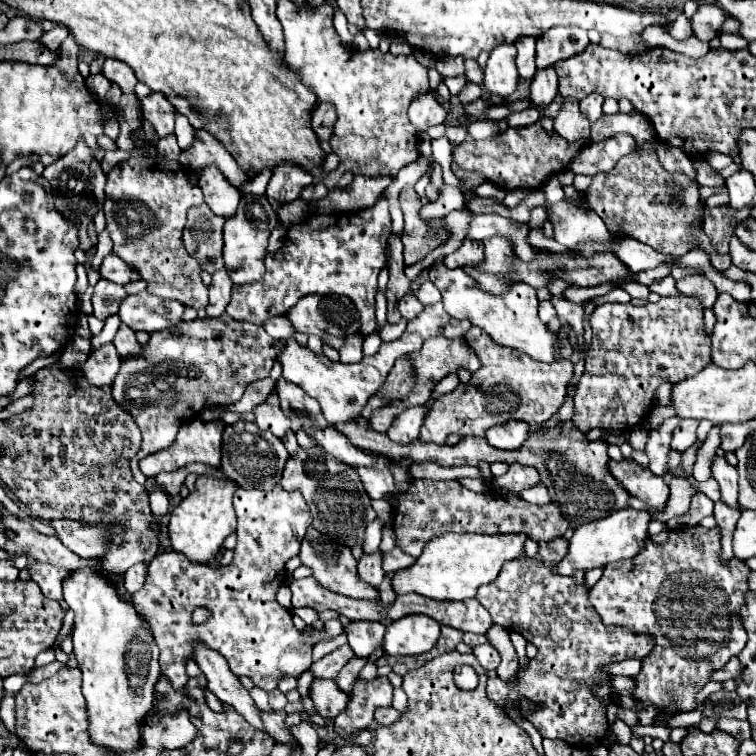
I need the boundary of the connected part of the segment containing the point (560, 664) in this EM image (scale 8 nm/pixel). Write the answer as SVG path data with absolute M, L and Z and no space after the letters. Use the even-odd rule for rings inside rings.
M562 537L548 541L548 543L540 543L540 551L538 551L536 557L524 555L522 559L512 559L510 563L506 563L502 567L500 575L492 583L482 585L478 589L476 599L490 611L492 621L502 625L502 627L506 623L506 629L518 631L520 635L524 635L526 641L530 641L538 649L538 657L530 659L530 665L524 671L520 671L520 675L518 675L520 681L518 681L516 687L500 681L496 677L496 679L488 679L486 693L500 707L504 707L506 701L514 701L514 705L518 707L520 697L538 701L540 705L534 711L534 715L524 715L524 717L534 723L534 727L542 733L542 737L562 739L562 741L570 743L572 747L576 747L576 745L598 745L608 733L604 703L613 701L610 683L613 676L602 675L598 669L606 663L612 663L612 661L642 659L642 655L648 655L652 651L654 641L650 639L650 635L642 635L642 633L634 633L634 631L622 631L622 627L602 625L602 621L598 619L598 613L594 611L594 607L590 607L590 601L586 599L588 587L584 585L584 575L562 577L562 575L554 575L554 571L550 571L550 567L554 567L554 563L560 561L562 555L566 555L566 547L568 547L568 543Z

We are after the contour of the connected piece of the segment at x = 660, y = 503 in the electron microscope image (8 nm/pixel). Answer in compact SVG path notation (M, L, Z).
M632 459L622 461L608 461L608 471L630 491L632 497L648 501L650 507L662 509L668 499L668 485L662 481L662 477L650 475L648 467L638 465Z

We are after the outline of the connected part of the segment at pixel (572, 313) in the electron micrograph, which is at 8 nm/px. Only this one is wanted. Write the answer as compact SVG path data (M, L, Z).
M555 274L554 283L550 283L550 285L554 285L550 301L552 301L554 309L558 311L558 317L562 317L566 323L570 323L576 335L584 335L584 307L586 307L586 303L580 303L580 305L570 303L564 297L564 291L568 289L568 285Z

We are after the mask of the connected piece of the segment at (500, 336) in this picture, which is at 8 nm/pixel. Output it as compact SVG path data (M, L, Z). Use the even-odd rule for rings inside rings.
M436 263L430 269L430 281L440 289L444 309L454 319L468 319L472 325L484 329L496 343L524 351L538 361L552 361L556 357L554 345L560 343L558 335L552 335L538 317L538 297L526 283L512 283L506 293L492 295L478 287L478 283L464 269L448 269L444 263Z

